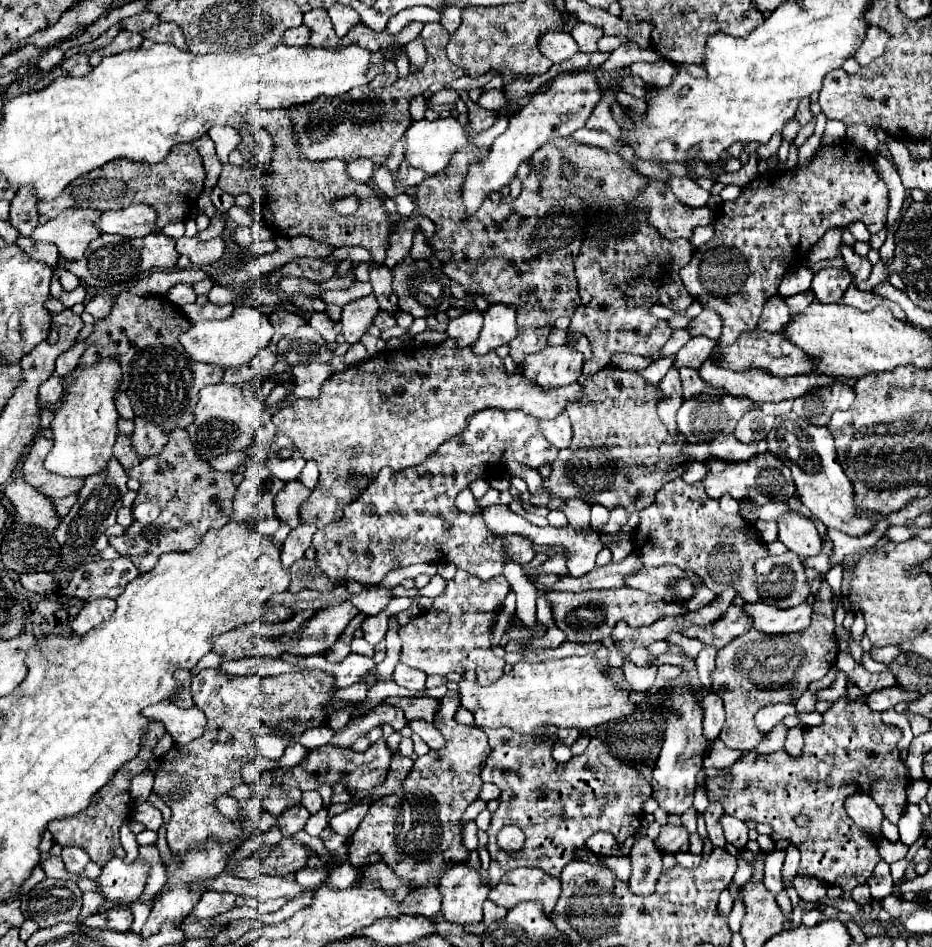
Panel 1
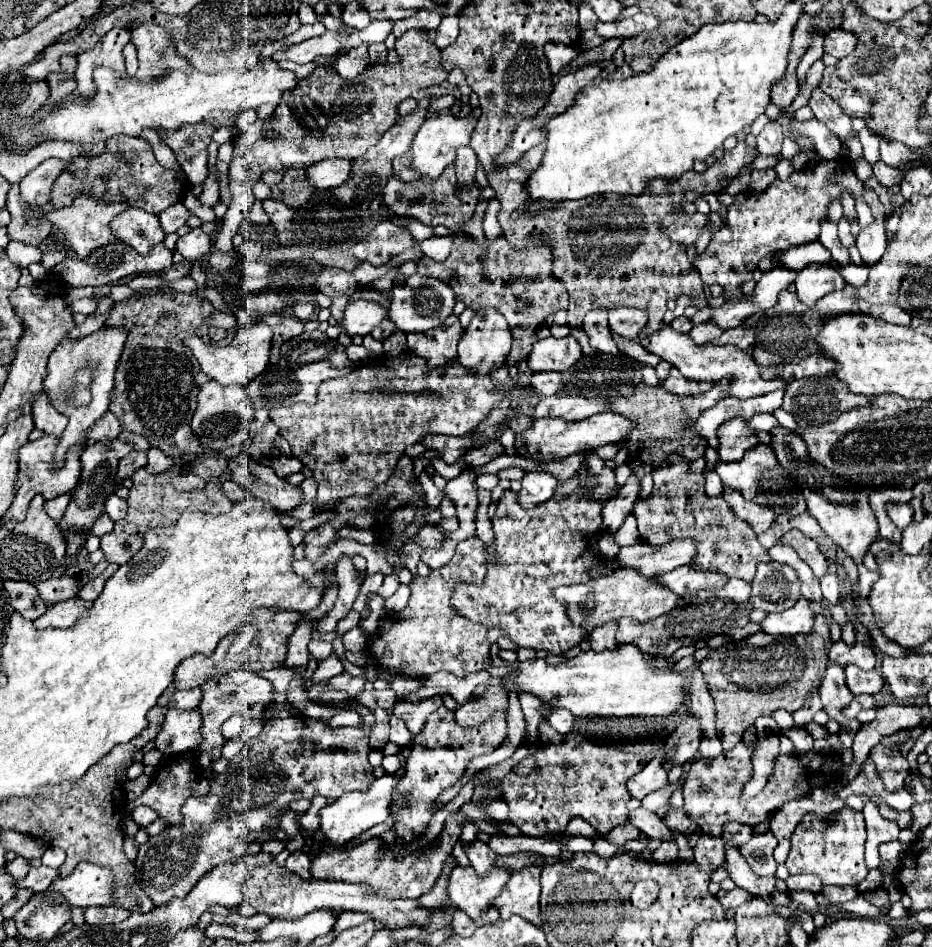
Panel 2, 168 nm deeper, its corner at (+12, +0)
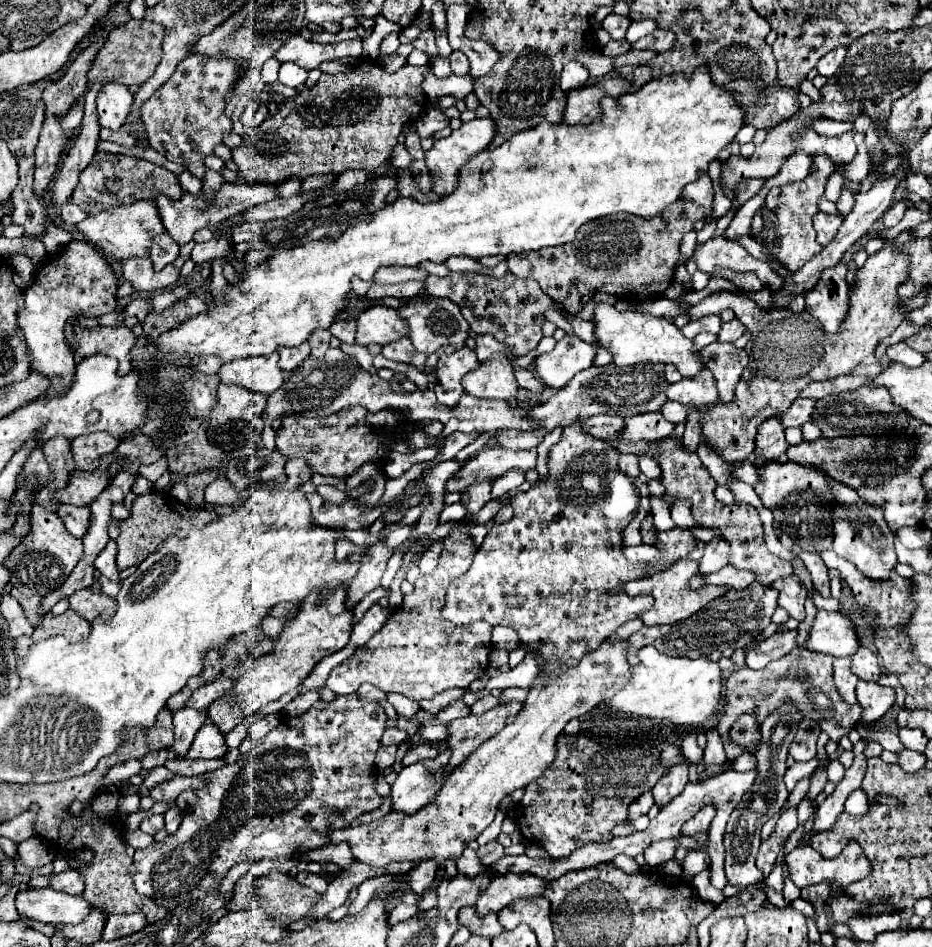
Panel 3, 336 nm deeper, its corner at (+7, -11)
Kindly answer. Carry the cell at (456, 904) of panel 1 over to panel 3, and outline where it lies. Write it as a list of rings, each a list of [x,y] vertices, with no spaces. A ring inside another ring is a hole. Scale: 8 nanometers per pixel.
[[[503,874],[495,876],[487,890],[483,890],[477,898],[477,914],[485,916],[489,912],[499,912],[505,906],[513,904],[519,898],[533,898],[539,896],[545,888],[545,880],[533,874]]]

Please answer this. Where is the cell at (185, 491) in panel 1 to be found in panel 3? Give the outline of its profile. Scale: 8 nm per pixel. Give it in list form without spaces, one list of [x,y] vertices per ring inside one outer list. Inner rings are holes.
[[[153,490],[153,492],[137,496],[137,500],[133,502],[129,520],[119,522],[121,534],[117,538],[117,550],[119,550],[117,552],[117,568],[125,570],[131,566],[139,566],[149,556],[149,552],[155,552],[157,546],[161,544],[161,540],[165,540],[165,536],[169,536],[171,532],[175,532],[179,538],[185,538],[191,528],[203,528],[213,520],[217,520],[215,512],[179,504],[171,498],[169,492]]]

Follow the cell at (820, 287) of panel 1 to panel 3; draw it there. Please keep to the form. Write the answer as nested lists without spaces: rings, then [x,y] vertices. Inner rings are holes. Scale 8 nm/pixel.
[[[845,262],[837,264],[837,268],[827,268],[817,286],[805,296],[805,310],[815,316],[823,330],[833,334],[839,330],[839,324],[845,320],[847,302],[849,302],[849,282],[845,280],[847,266]]]

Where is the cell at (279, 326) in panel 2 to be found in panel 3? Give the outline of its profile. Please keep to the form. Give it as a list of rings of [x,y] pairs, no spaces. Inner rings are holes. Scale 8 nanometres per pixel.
[[[305,342],[305,344],[299,344],[299,346],[295,346],[295,348],[277,348],[277,352],[279,352],[279,368],[281,370],[285,370],[285,372],[291,372],[293,368],[297,368],[307,356],[309,356],[309,352],[311,352],[311,346],[309,346],[309,342]]]

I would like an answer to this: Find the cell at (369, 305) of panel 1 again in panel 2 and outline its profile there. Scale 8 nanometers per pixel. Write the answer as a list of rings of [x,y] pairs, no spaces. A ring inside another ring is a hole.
[[[360,299],[360,301],[346,307],[342,325],[350,335],[364,337],[374,327],[378,327],[382,323],[382,319],[386,319],[386,317],[388,317],[388,309],[382,307],[378,301]]]

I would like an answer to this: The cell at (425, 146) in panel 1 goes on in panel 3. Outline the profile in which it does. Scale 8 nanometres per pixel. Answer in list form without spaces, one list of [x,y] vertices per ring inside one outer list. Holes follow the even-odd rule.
[[[475,118],[473,122],[467,122],[463,124],[459,130],[453,130],[449,136],[445,138],[439,138],[435,140],[435,144],[425,152],[425,156],[429,156],[427,166],[431,170],[431,190],[439,196],[445,196],[449,192],[453,192],[453,184],[455,184],[455,178],[457,178],[457,172],[459,168],[473,156],[477,154],[479,150],[487,148],[487,144],[493,140],[493,134],[495,134],[495,124],[491,118]]]

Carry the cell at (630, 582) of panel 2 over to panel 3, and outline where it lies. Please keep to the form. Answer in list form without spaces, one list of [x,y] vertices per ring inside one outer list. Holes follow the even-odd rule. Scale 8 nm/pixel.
[[[677,562],[673,568],[665,570],[663,574],[655,576],[655,588],[653,588],[653,608],[643,612],[639,616],[639,620],[645,626],[661,626],[661,624],[673,624],[673,622],[681,622],[687,620],[689,616],[693,616],[697,610],[701,610],[707,602],[711,602],[713,598],[719,598],[721,594],[727,592],[725,586],[703,586],[699,590],[689,590],[689,578],[697,574],[697,562]]]

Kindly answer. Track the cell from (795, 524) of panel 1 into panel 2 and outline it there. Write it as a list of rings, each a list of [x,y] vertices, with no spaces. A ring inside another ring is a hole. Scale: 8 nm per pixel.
[[[790,529],[786,535],[782,535],[780,543],[792,545],[792,547],[796,549],[798,557],[810,565],[810,569],[814,571],[814,575],[816,575],[818,579],[822,579],[822,577],[828,573],[828,563],[826,563],[824,555],[818,551],[816,541],[808,539],[808,537],[802,535],[798,529]]]

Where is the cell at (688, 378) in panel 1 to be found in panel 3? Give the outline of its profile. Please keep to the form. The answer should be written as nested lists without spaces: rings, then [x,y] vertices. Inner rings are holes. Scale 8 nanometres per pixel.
[[[711,372],[697,376],[697,380],[681,380],[667,388],[667,398],[679,404],[713,404],[719,398],[717,384]]]

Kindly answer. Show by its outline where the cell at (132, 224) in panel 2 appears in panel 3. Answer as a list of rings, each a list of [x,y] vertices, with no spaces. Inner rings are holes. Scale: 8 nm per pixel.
[[[163,232],[163,234],[157,234],[153,238],[153,244],[149,248],[149,258],[153,260],[153,268],[155,270],[163,270],[177,256],[179,256],[179,244],[171,236],[167,236]]]

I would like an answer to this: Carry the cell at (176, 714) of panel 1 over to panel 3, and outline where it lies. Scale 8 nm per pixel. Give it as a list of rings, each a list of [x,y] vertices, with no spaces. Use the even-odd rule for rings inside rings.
[[[207,722],[199,734],[195,736],[189,752],[181,758],[185,760],[209,760],[209,758],[223,758],[225,752],[229,748],[225,746],[225,736],[221,736],[221,732],[217,732],[217,728],[213,728],[211,722]]]

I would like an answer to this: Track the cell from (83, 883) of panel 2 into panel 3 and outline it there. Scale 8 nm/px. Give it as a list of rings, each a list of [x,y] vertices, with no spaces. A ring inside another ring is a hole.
[[[53,888],[19,892],[15,904],[19,914],[45,924],[79,924],[91,912],[83,894],[73,896]]]

